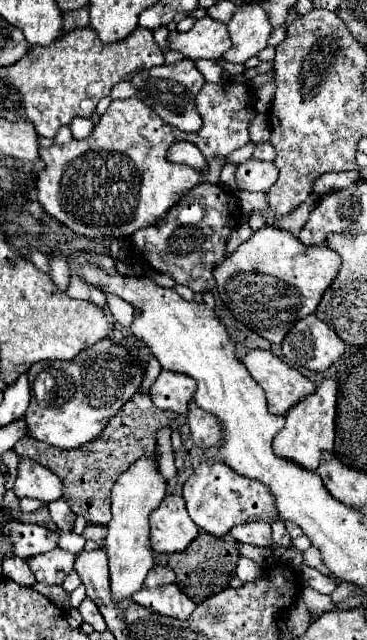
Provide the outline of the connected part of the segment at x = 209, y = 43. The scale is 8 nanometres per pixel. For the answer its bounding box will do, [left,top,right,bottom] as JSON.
[169,16,231,60]

